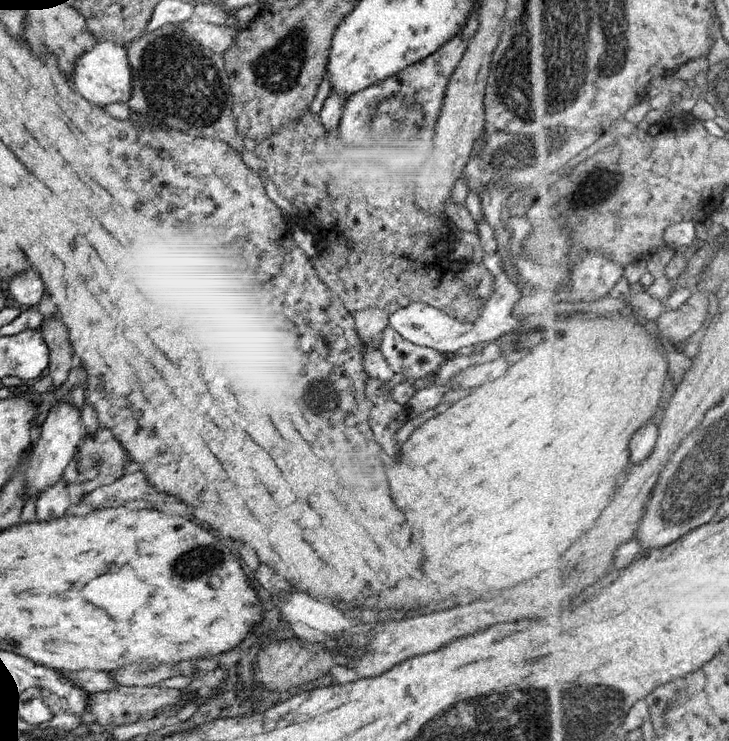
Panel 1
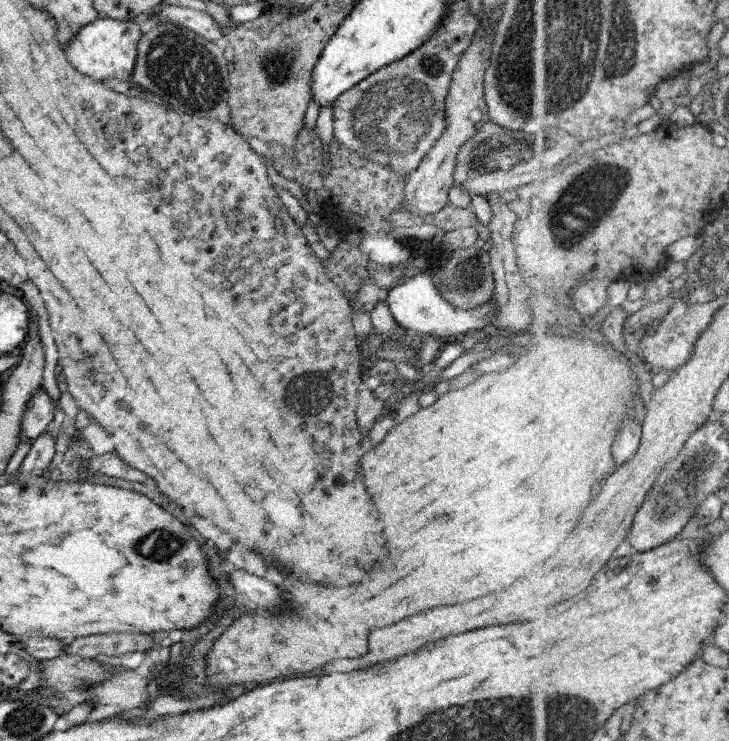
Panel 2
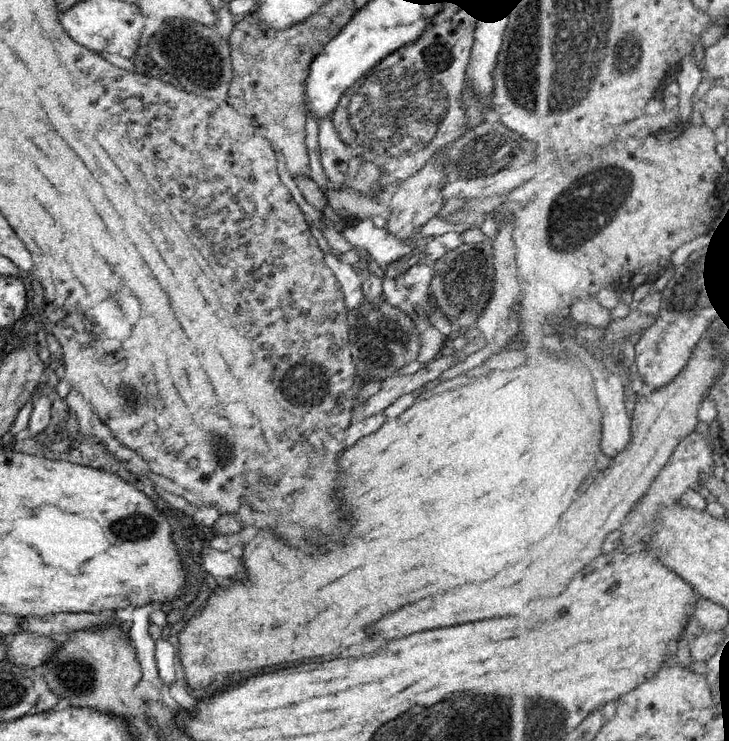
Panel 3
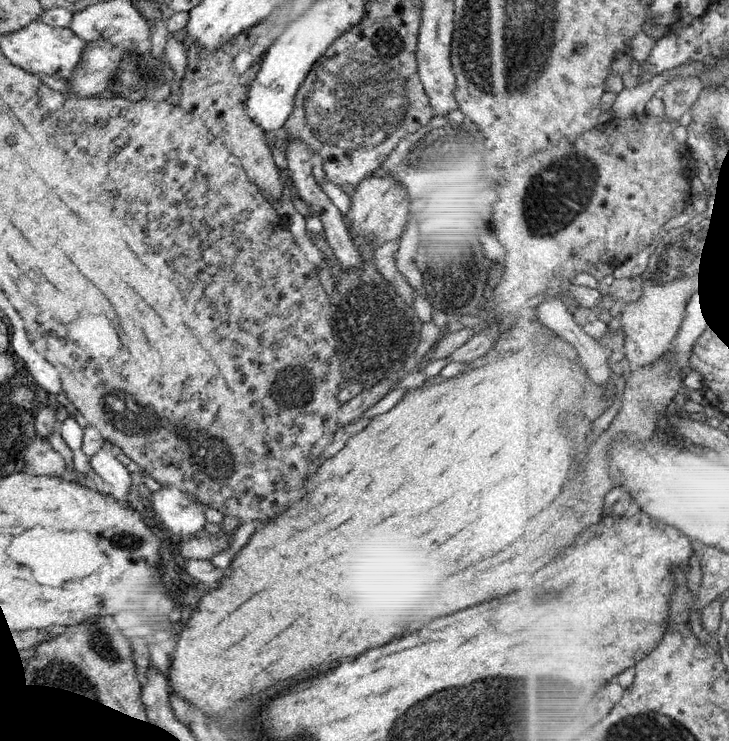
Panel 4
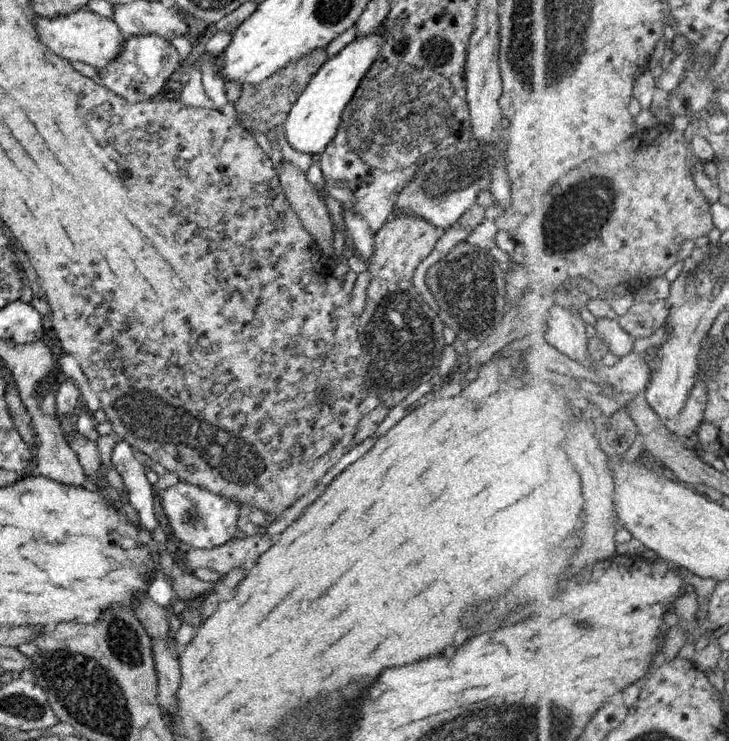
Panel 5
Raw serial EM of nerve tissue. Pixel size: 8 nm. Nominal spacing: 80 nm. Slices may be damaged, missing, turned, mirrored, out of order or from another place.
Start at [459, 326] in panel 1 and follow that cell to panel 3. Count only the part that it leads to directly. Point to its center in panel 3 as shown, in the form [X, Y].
[411, 293]

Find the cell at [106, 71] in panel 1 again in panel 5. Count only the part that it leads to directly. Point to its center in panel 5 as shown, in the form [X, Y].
[82, 36]

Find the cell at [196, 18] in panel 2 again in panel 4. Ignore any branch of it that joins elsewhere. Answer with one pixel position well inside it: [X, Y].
[115, 20]

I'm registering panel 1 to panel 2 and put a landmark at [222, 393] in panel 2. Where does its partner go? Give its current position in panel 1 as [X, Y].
[243, 400]

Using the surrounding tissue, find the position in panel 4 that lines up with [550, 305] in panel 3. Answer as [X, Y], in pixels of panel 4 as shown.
[538, 285]

